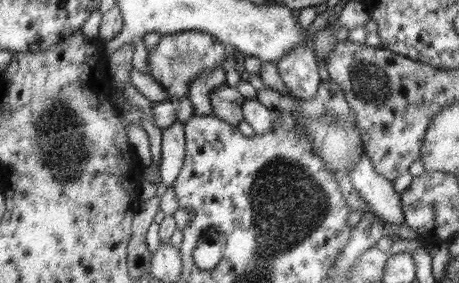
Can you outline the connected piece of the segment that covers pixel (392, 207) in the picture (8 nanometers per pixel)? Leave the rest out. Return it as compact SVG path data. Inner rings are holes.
M367 153L348 171L360 197L370 205L371 211L383 222L400 226L404 222L404 211L393 182L387 181L376 171Z

